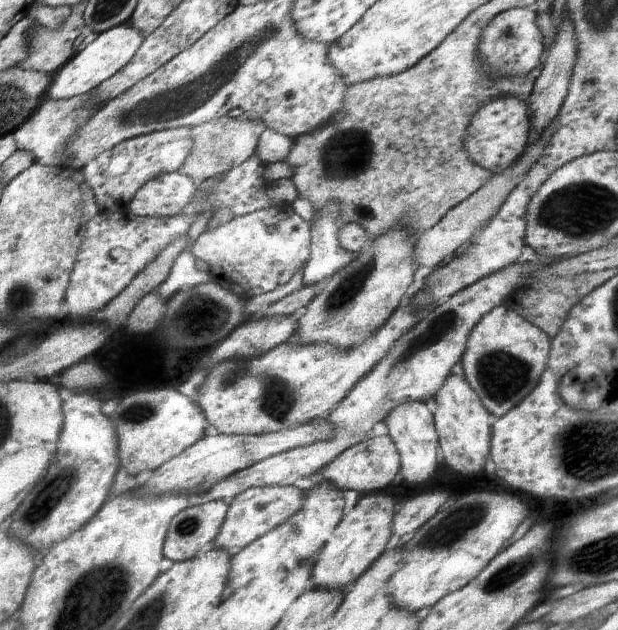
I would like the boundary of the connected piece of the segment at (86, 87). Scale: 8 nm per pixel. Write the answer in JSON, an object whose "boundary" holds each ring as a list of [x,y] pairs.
{"boundary":[[[128,22],[112,27],[111,30],[104,31],[103,34],[98,34],[93,41],[83,45],[67,63],[58,69],[48,87],[47,97],[68,100],[91,93],[99,87],[101,82],[105,82],[112,75],[119,73],[132,61],[137,50],[143,45],[144,39],[144,34],[140,28],[136,28]]]}

